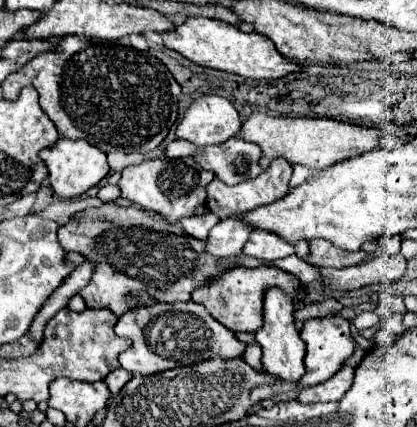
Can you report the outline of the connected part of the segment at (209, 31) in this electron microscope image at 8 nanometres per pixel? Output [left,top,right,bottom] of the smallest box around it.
[160,18,300,78]

